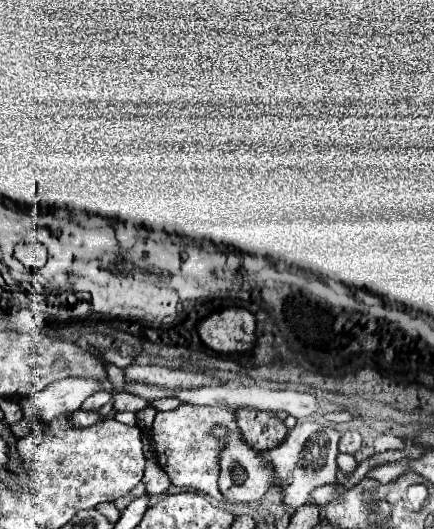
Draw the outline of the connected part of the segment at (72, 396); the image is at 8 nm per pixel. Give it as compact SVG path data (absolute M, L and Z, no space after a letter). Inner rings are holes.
M64 378L64 380L50 384L42 392L34 394L32 398L22 398L18 404L32 422L34 422L34 418L38 422L50 422L62 414L70 414L70 412L78 410L80 404L84 402L84 398L88 398L90 392L98 390L100 386L112 390L110 380L104 380L102 384L98 384L96 380Z

